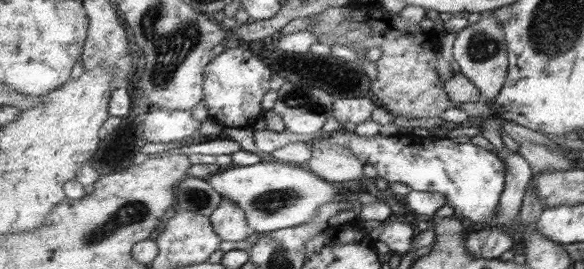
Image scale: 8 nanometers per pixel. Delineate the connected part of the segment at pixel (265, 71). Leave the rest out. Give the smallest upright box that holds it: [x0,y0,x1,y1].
[202,47,272,127]

